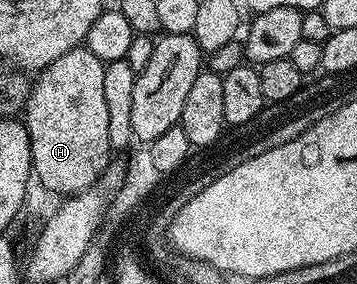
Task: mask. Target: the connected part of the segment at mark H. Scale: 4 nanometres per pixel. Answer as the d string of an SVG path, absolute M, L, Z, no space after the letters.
M80 45L73 48L69 53L65 53L61 57L57 57L57 61L53 61L42 71L38 72L37 78L34 80L31 88L31 95L27 98L27 106L25 108L25 126L27 128L27 136L31 142L31 170L35 171L41 177L41 185L51 190L55 197L70 197L80 195L81 192L88 190L92 186L91 183L103 170L107 167L107 162L111 159L113 148L109 141L109 112L105 110L105 73L103 68L105 63L93 55L86 46Z

